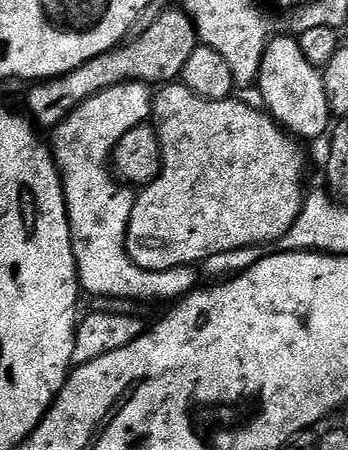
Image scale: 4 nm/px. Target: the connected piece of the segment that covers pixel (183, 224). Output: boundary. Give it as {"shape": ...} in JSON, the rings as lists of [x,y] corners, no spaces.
{"shape":[[[174,81],[162,86],[156,92],[151,119],[157,128],[157,136],[161,142],[161,172],[155,182],[147,184],[133,200],[133,212],[127,229],[125,248],[131,261],[135,261],[135,265],[148,271],[173,273],[176,272],[176,267],[189,267],[192,263],[201,263],[204,259],[213,259],[216,255],[227,254],[228,251],[241,251],[244,247],[257,247],[260,243],[272,245],[288,233],[291,225],[295,225],[307,198],[307,191],[301,188],[305,183],[305,151],[301,148],[304,146],[290,135],[272,115],[264,110],[256,111],[255,108],[240,103],[237,97],[230,97],[223,101],[207,101],[191,93],[191,89],[187,89],[181,82]]]}

